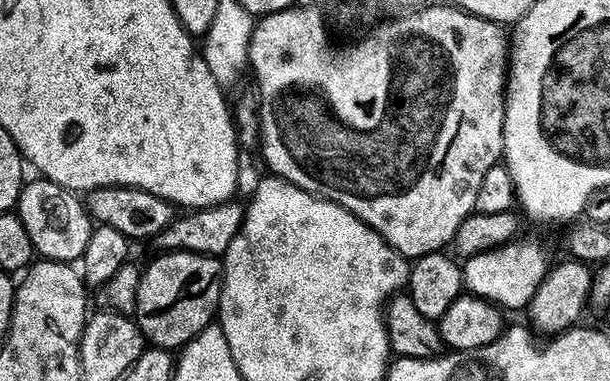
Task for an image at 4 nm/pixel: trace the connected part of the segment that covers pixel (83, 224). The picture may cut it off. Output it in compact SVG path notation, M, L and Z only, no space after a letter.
M35 178L35 181L28 181L24 185L16 213L21 218L36 253L42 259L59 263L78 263L88 249L95 229L86 205L74 193L42 178Z

